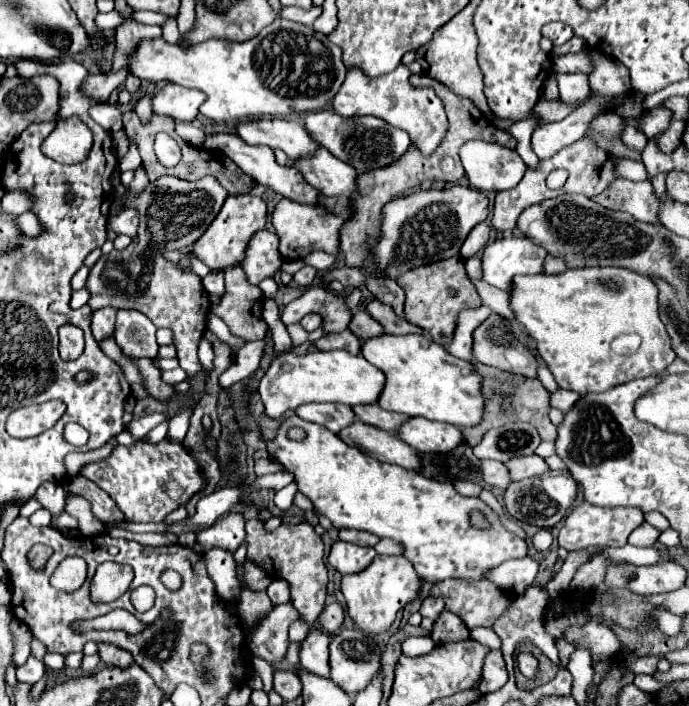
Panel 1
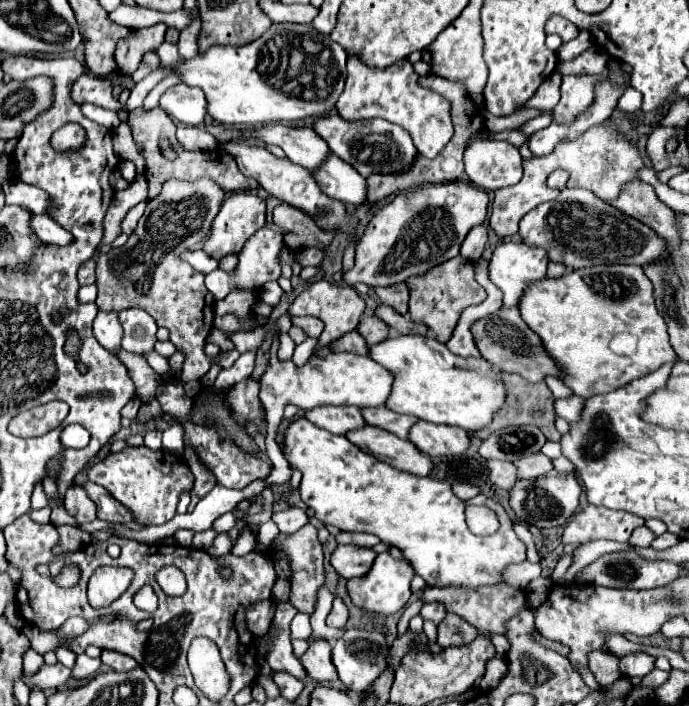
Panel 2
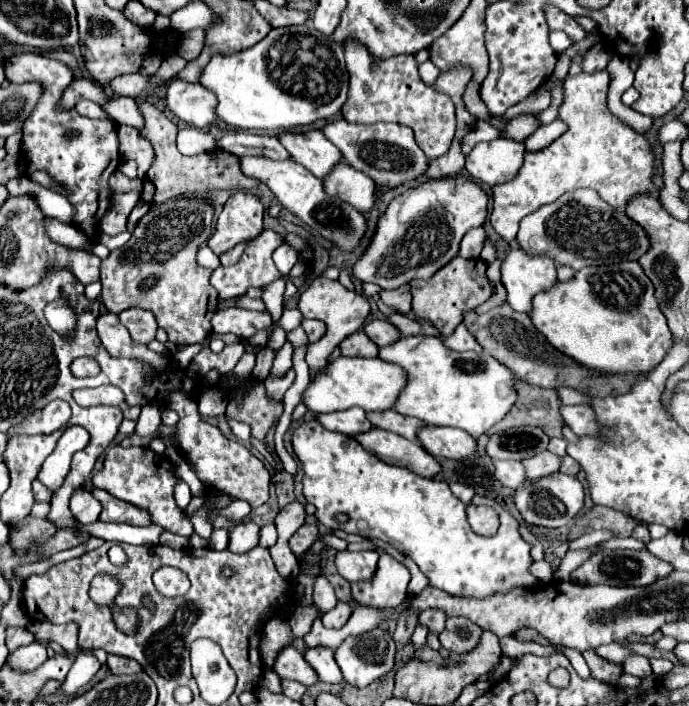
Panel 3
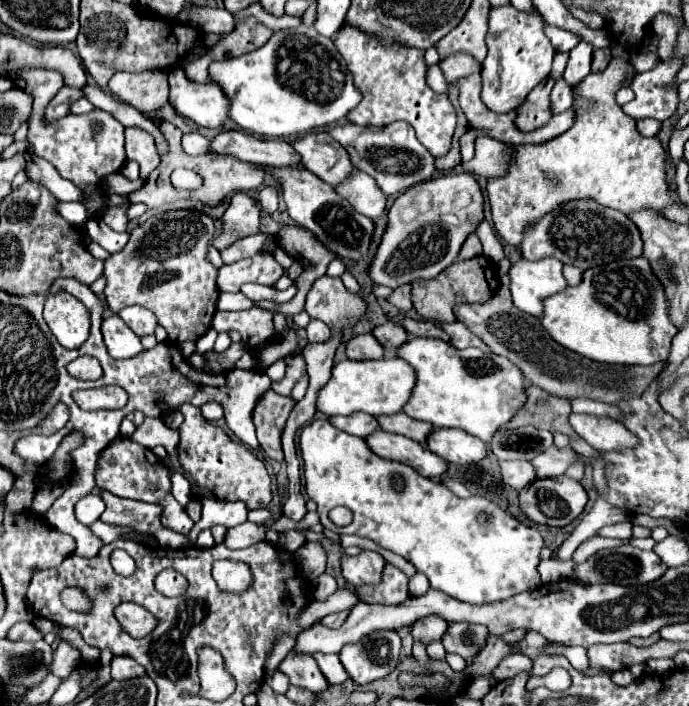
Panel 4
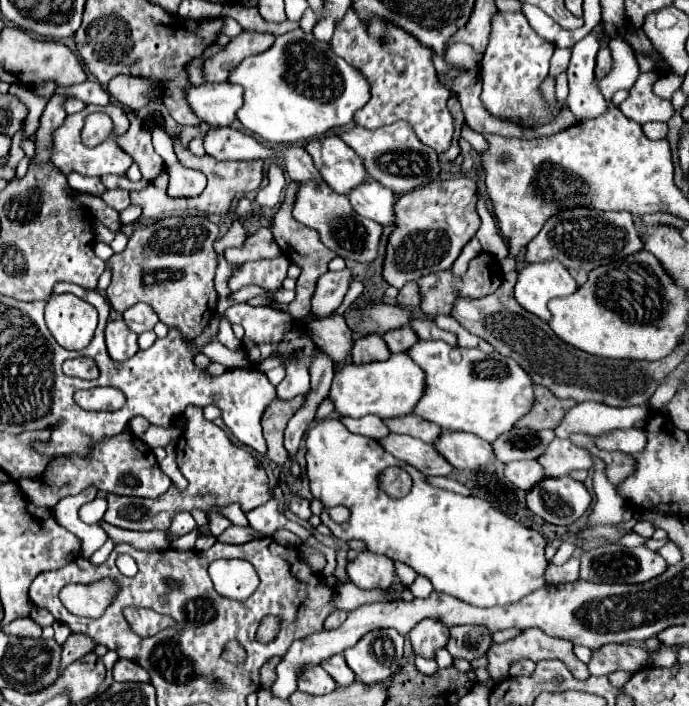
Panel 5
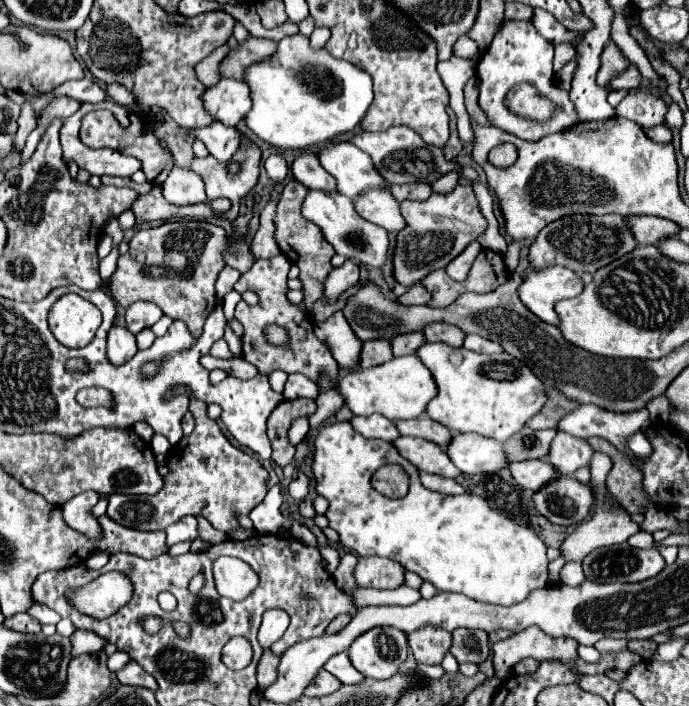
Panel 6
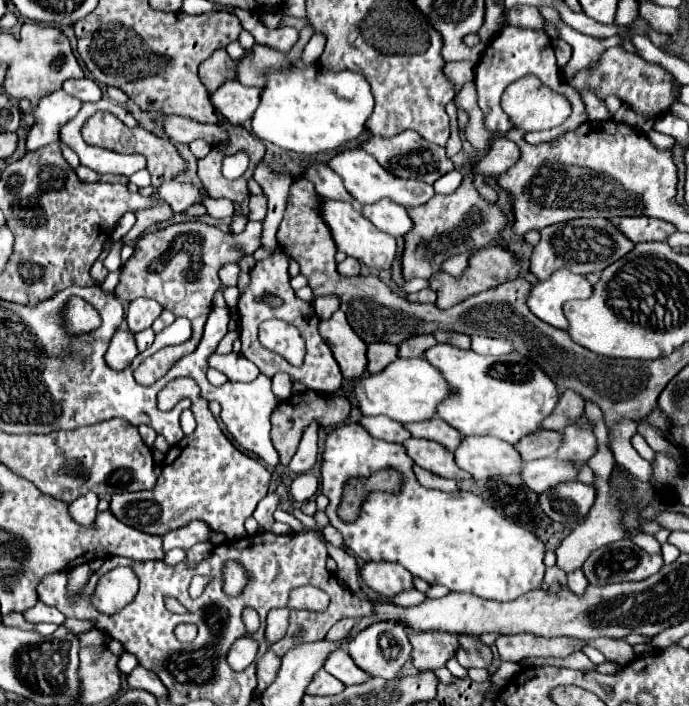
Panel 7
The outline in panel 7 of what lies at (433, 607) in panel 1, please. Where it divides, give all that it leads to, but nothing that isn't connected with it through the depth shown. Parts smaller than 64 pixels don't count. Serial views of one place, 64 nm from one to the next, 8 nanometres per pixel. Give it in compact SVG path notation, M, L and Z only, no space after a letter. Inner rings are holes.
M418 632L408 638L412 644L412 660L418 670L442 668L458 648L456 636L446 632Z

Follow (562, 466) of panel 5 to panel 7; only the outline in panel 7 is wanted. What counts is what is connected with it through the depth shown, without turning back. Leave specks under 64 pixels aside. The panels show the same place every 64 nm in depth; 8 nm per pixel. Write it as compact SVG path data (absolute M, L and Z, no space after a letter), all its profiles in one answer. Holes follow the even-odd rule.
M568 426L560 434L564 436L564 444L560 444L560 452L556 452L558 458L572 460L574 464L584 464L596 454L596 438L592 430Z

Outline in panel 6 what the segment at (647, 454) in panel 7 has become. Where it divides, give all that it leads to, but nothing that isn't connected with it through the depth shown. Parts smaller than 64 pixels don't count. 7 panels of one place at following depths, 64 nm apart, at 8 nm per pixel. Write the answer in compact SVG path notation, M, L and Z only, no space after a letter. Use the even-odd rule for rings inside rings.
M636 432L636 434L628 436L628 438L626 438L626 446L628 446L638 458L644 458L644 456L648 456L648 454L652 452L650 442L648 442L648 438L646 438L644 432Z

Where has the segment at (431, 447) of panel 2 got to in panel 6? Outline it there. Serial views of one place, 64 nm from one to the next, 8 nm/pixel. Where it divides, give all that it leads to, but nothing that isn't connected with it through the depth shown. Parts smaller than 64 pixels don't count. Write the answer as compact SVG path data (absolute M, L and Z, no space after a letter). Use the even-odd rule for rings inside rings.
M454 434L446 454L464 474L492 474L508 466L502 444L480 434Z

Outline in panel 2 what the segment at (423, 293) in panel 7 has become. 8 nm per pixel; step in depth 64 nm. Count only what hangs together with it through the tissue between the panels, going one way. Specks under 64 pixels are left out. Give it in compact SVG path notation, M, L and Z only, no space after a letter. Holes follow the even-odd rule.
M394 284L394 286L388 286L388 288L374 288L374 292L382 300L382 304L392 306L396 312L408 308L408 288L406 288L406 284Z

